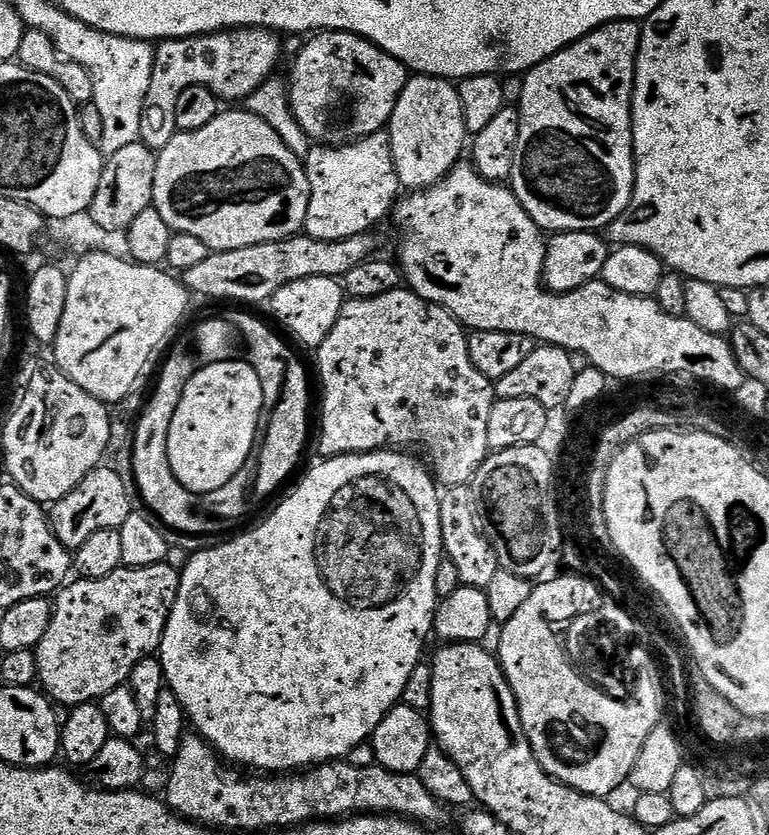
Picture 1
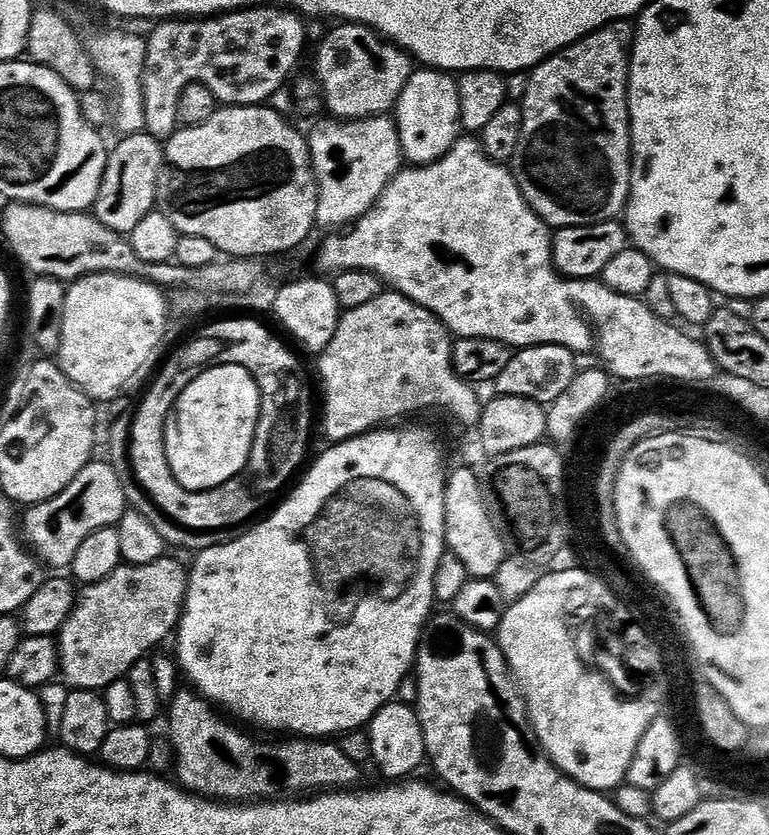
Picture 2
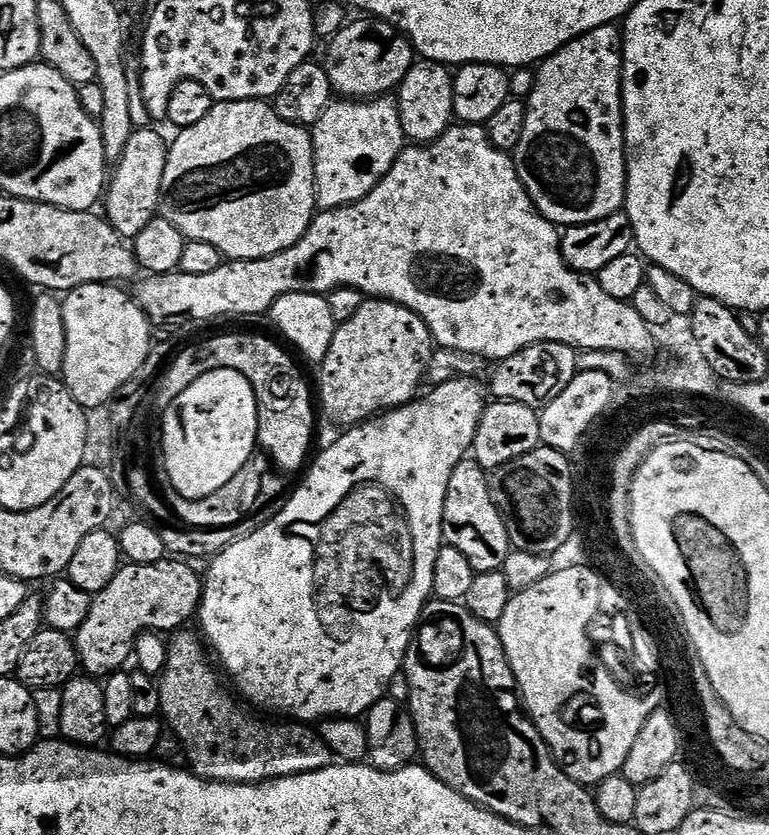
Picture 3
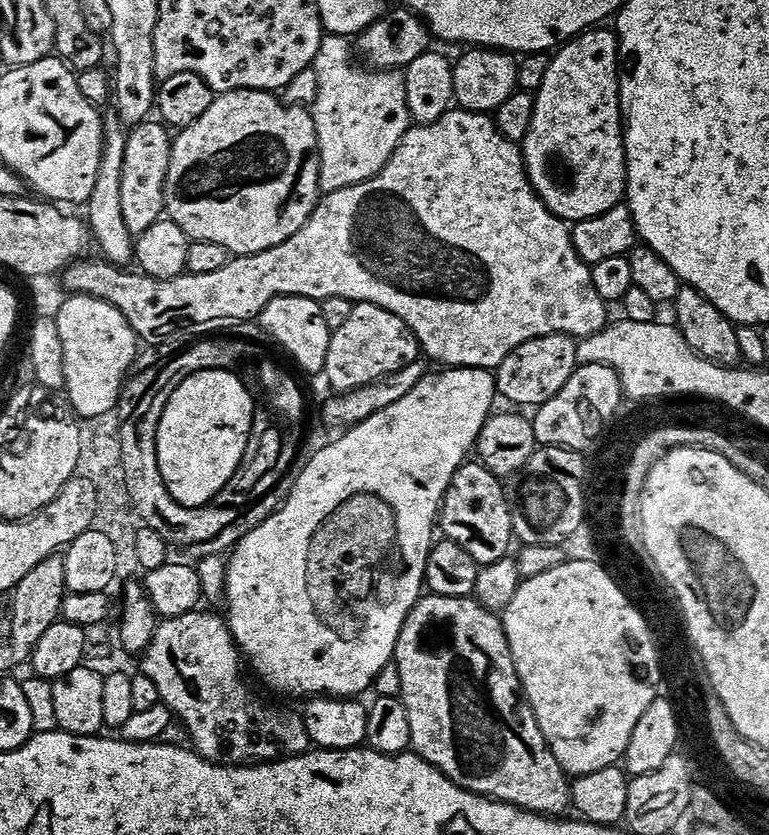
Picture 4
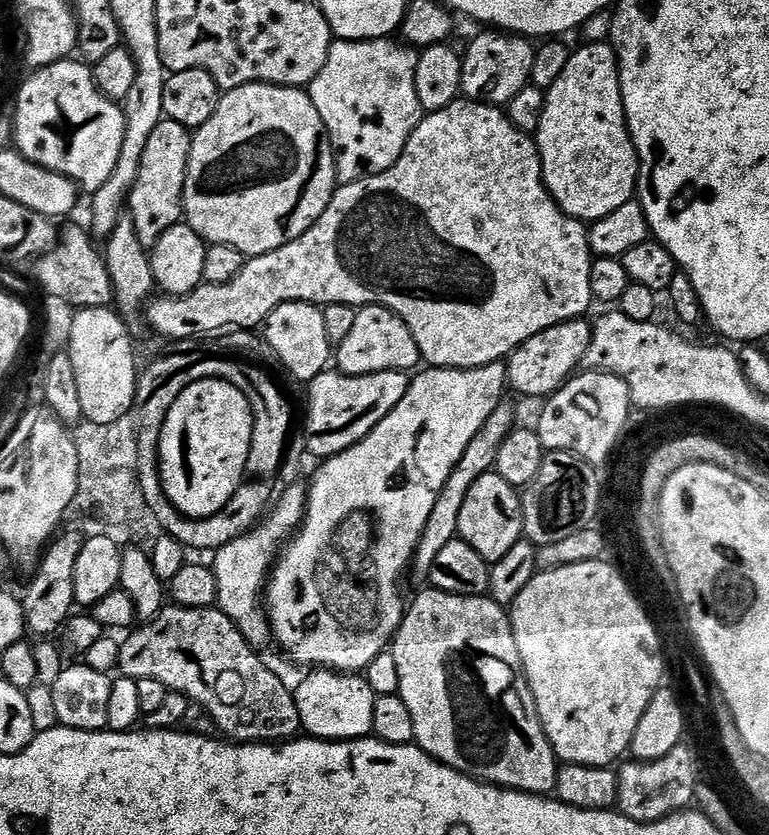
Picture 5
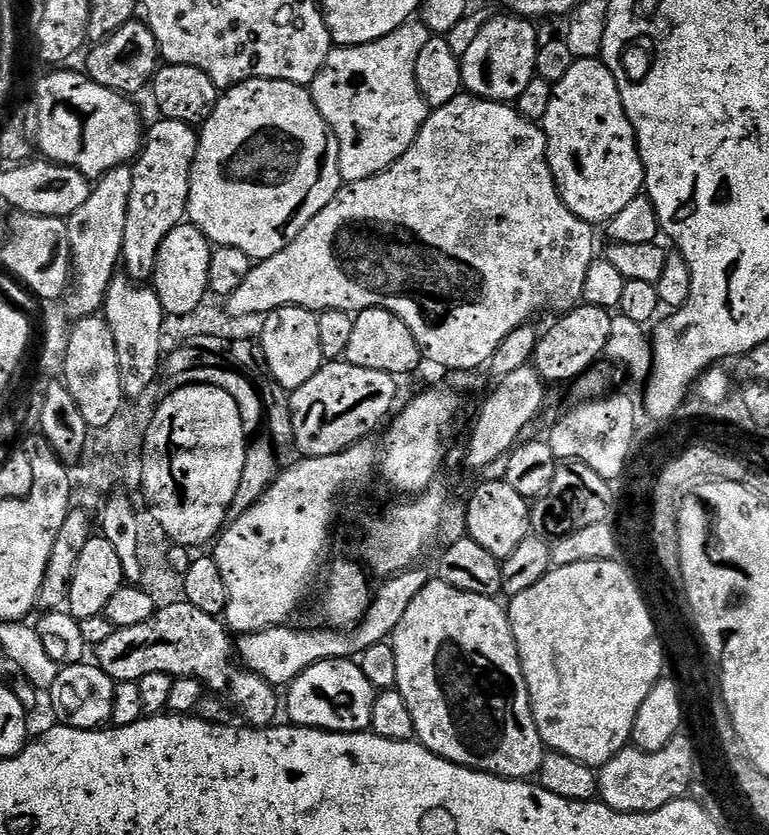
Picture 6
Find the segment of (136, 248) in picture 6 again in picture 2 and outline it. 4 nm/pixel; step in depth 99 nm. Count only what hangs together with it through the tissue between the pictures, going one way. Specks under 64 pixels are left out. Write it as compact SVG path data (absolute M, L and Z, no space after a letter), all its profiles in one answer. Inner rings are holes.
M147 134L125 136L119 142L121 144L108 157L94 215L111 232L130 234L134 226L138 226L138 222L142 222L142 218L155 209L156 187L160 169L164 167L164 149L157 137Z

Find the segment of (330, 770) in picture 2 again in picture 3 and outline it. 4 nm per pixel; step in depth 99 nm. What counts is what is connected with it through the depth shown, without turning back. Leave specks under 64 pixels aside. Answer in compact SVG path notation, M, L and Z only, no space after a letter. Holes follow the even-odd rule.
M189 630L177 631L175 635L171 637L168 646L168 661L164 667L164 675L159 677L158 683L160 685L160 710L163 719L166 721L167 727L171 729L171 731L175 732L184 743L187 763L191 765L197 776L201 776L203 780L221 780L227 784L261 784L263 780L277 780L283 776L293 776L294 774L309 772L310 770L322 770L326 766L330 766L334 763L334 757L332 755L332 751L330 750L330 746L326 746L326 742L323 738L321 738L319 731L317 731L311 723L284 722L288 724L275 724L272 720L251 720L246 713L240 712L239 706L236 705L237 697L235 695L232 695L233 697L228 696L227 690L224 689L225 681L222 679L217 665L210 659L210 652L206 647L205 641L201 639L195 631L193 631L194 633L188 631Z

